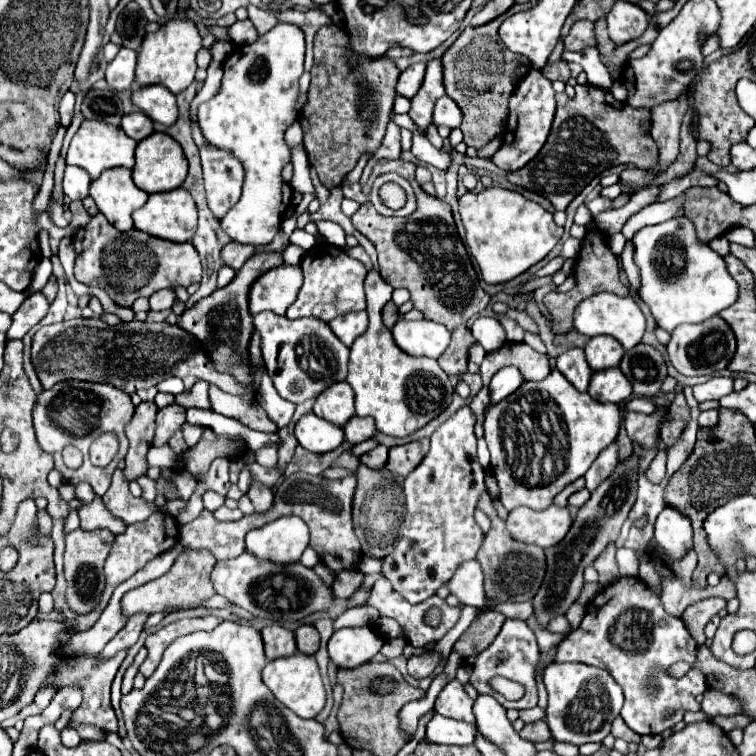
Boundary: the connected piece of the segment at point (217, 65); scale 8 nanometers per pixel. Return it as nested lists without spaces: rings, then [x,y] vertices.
[[[212,60],[207,68],[207,77],[204,85],[190,104],[190,120],[192,123],[197,120],[198,107],[201,101],[209,100],[218,92],[222,77],[223,63]]]

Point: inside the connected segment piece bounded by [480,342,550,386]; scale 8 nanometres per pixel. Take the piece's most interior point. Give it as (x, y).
(533, 366)

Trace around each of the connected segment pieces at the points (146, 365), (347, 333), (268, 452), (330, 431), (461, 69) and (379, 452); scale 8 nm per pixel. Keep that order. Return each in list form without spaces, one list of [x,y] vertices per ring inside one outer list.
[[[78,318],[64,320],[52,326],[42,326],[32,338],[32,364],[42,382],[42,388],[48,390],[62,380],[88,380],[112,384],[126,394],[134,394],[140,388],[152,388],[160,380],[178,376],[190,388],[198,380],[216,384],[220,390],[240,396],[244,400],[254,400],[260,388],[262,368],[260,368],[260,334],[254,332],[248,348],[250,356],[250,384],[240,384],[232,374],[218,372],[212,364],[208,352],[204,352],[196,336],[184,332],[180,326],[170,326],[168,322],[120,322],[108,326],[100,318]]]
[[[350,312],[346,316],[338,316],[328,322],[332,332],[346,344],[352,346],[352,342],[366,332],[368,328],[368,312]]]
[[[266,444],[260,450],[256,450],[254,456],[256,456],[258,464],[268,466],[268,468],[274,468],[276,466],[276,460],[278,460],[278,446],[276,444]]]
[[[310,412],[296,422],[296,438],[302,448],[316,454],[324,454],[324,452],[332,452],[342,444],[344,432],[342,428],[336,428],[334,424]]]
[[[498,16],[484,26],[464,28],[460,38],[442,56],[446,94],[450,94],[450,98],[460,106],[464,114],[460,130],[464,132],[466,146],[474,146],[476,150],[484,148],[496,134],[504,132],[508,118],[508,96],[528,72],[527,58],[508,48],[502,48],[500,62],[498,24],[502,24],[502,20],[504,16]]]
[[[376,446],[374,450],[362,454],[360,456],[360,462],[364,466],[368,466],[368,468],[376,468],[378,470],[378,468],[384,468],[386,458],[388,458],[388,448],[386,446]]]

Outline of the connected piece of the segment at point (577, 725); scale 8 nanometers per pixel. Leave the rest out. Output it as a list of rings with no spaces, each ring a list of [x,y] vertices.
[[[548,664],[544,670],[544,684],[548,690],[546,724],[550,726],[552,738],[556,742],[586,744],[602,742],[610,734],[612,720],[622,710],[622,688],[614,682],[608,670],[586,666],[586,664]]]

